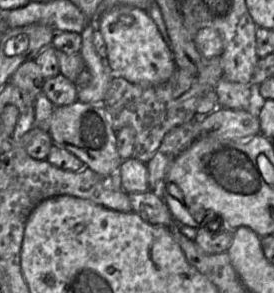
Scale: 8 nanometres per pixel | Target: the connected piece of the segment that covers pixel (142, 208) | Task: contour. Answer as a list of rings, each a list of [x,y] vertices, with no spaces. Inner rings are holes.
[[[157,191],[128,194],[132,211],[138,213],[144,220],[152,225],[171,228],[175,220],[165,201],[158,195]]]

